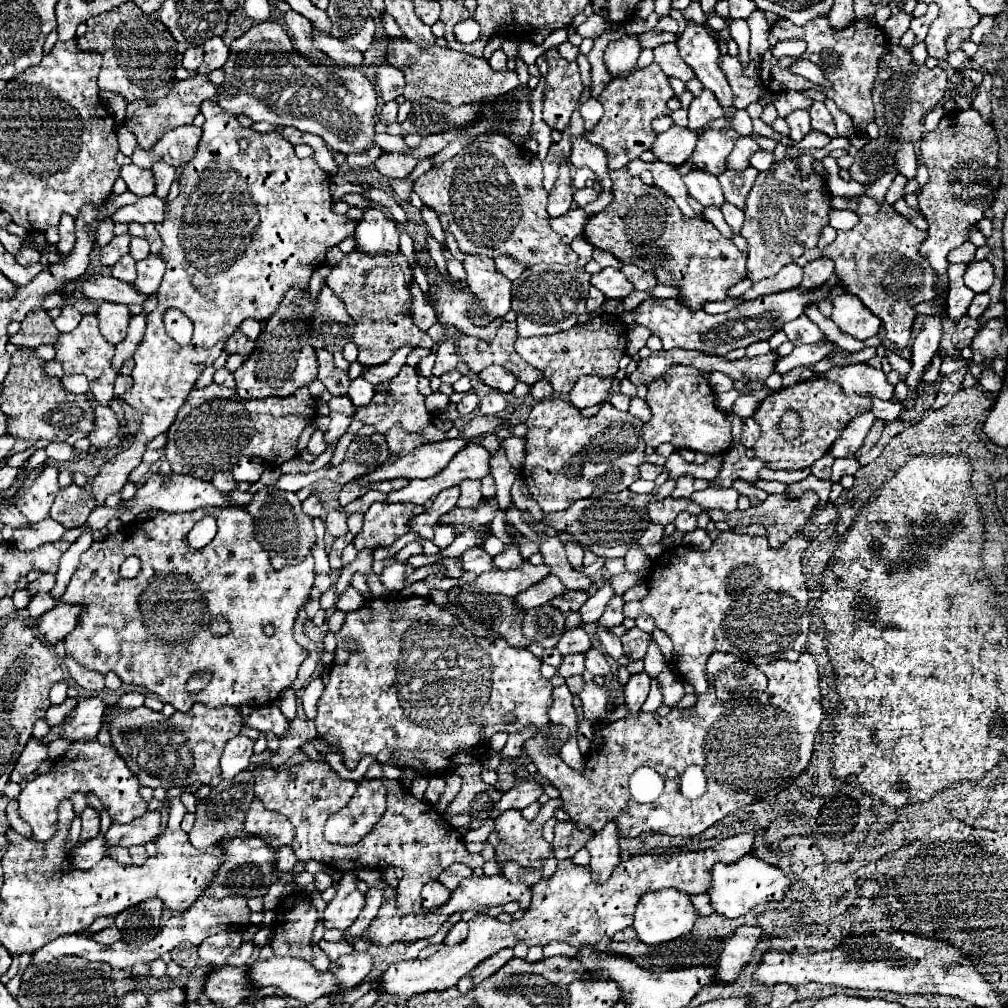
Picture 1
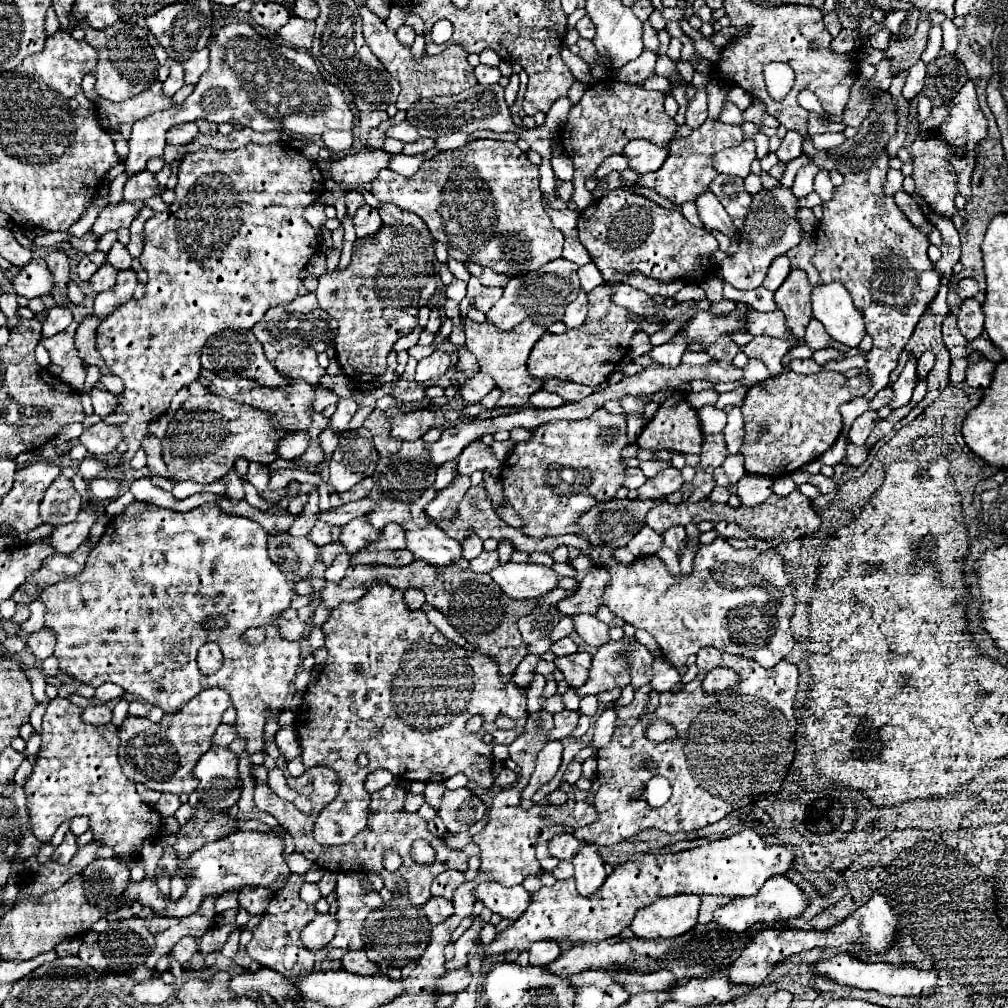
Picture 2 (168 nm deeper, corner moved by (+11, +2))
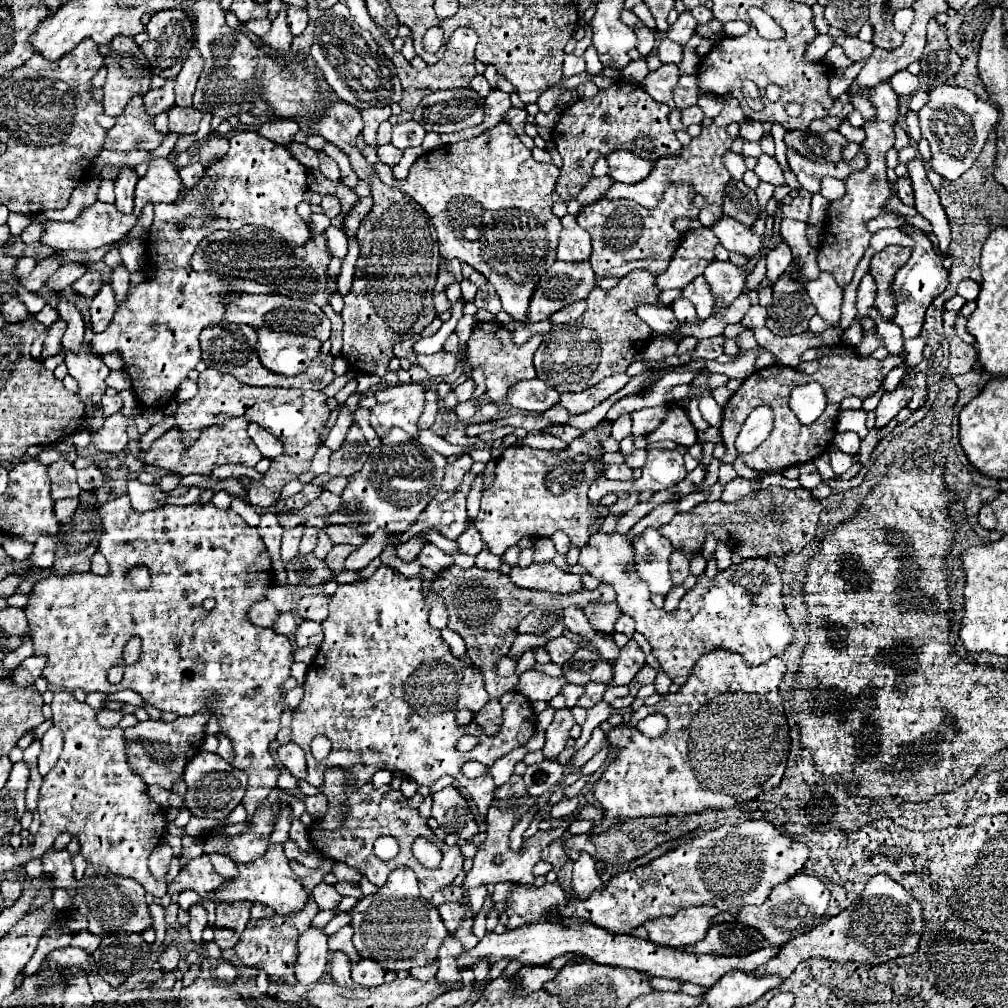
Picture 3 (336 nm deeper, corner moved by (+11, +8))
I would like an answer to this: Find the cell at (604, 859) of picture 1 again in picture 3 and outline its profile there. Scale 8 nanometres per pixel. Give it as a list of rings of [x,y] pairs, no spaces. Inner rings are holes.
[[[580,852],[578,860],[574,862],[574,872],[572,872],[572,886],[578,898],[588,898],[592,890],[604,886],[600,880],[600,874],[596,872],[596,862],[590,854]]]

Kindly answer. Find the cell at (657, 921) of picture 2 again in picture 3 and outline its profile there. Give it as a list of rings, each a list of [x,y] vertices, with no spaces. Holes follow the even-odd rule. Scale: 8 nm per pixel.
[[[690,906],[682,908],[674,916],[646,920],[644,928],[648,930],[650,942],[656,942],[660,946],[682,948],[704,938],[710,926],[710,918],[718,912],[720,910],[716,910],[716,906]]]

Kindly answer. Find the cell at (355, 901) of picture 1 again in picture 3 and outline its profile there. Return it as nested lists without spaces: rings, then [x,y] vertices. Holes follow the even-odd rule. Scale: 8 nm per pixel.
[[[310,926],[298,938],[298,960],[296,960],[296,978],[302,984],[312,984],[320,980],[328,964],[328,936],[322,928]]]

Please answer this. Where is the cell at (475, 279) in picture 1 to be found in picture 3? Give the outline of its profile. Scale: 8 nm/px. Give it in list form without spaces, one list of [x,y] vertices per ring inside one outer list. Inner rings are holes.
[[[490,286],[484,288],[484,290],[480,290],[480,292],[476,294],[474,304],[476,304],[478,308],[484,308],[484,310],[492,312],[492,314],[496,314],[496,312],[500,310],[500,298],[498,298],[498,294],[494,292],[494,288],[490,288]]]

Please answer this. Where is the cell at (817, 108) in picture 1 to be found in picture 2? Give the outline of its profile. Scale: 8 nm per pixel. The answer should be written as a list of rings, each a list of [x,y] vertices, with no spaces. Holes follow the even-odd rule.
[[[812,112],[810,120],[808,120],[808,132],[810,132],[810,136],[824,134],[824,132],[842,132],[844,128],[846,128],[844,122],[826,122],[816,112]]]

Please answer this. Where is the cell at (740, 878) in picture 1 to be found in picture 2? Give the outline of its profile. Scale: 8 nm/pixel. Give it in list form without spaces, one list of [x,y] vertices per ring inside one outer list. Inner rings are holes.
[[[774,876],[772,880],[768,880],[764,884],[764,888],[750,898],[734,898],[728,906],[722,906],[714,912],[714,920],[734,932],[750,932],[754,924],[772,924],[772,928],[776,928],[778,922],[788,922],[790,918],[798,918],[802,916],[802,912],[810,906],[810,898],[794,884],[790,882],[786,876]]]

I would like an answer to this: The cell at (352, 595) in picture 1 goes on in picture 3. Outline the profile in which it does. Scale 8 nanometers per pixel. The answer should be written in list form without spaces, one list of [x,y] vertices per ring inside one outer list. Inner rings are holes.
[[[314,620],[300,622],[296,630],[296,644],[306,646],[306,644],[320,644],[322,642],[322,624]]]

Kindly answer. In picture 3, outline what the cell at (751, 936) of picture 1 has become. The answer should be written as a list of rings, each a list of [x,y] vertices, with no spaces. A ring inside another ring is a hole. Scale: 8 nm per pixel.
[[[876,874],[868,880],[864,894],[852,904],[852,910],[844,910],[816,928],[790,938],[786,944],[778,946],[776,958],[768,960],[768,964],[756,968],[752,974],[756,978],[766,974],[778,974],[780,978],[786,978],[792,974],[796,964],[806,958],[830,958],[840,964],[850,960],[882,964],[892,958],[912,954],[918,946],[922,924],[920,904],[898,882],[886,874]]]

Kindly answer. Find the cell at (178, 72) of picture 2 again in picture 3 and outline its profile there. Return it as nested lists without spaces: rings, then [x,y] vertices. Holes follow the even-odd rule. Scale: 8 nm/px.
[[[166,78],[166,84],[162,88],[150,90],[144,94],[144,106],[148,114],[156,116],[174,104],[174,84],[176,84],[176,78]]]

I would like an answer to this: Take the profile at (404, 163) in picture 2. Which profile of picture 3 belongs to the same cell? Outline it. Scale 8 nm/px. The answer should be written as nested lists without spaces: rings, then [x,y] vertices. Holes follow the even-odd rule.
[[[382,106],[382,108],[366,108],[360,110],[362,120],[364,120],[364,130],[362,130],[362,138],[368,146],[376,146],[376,130],[380,126],[380,122],[388,120],[392,116],[390,106]]]

